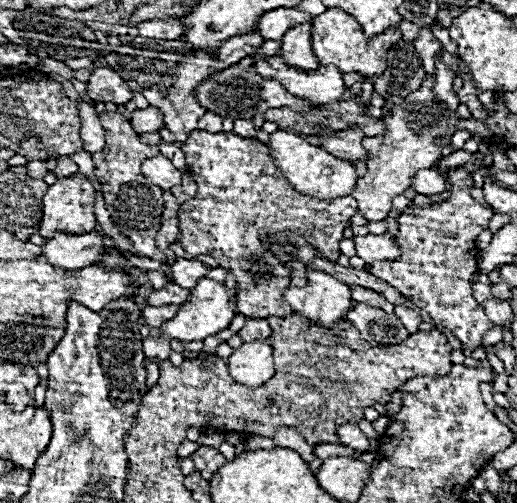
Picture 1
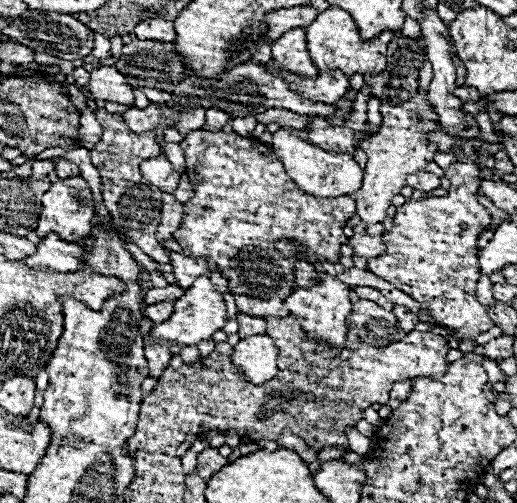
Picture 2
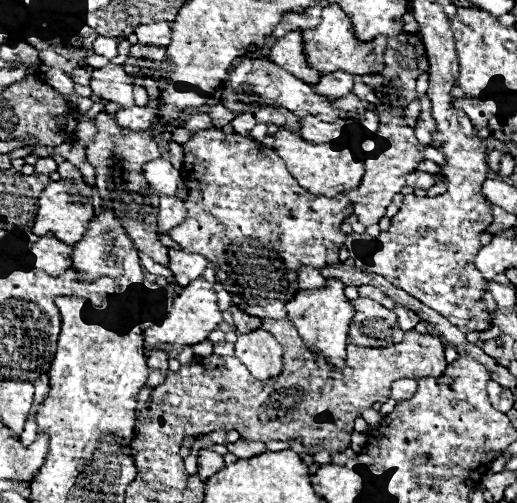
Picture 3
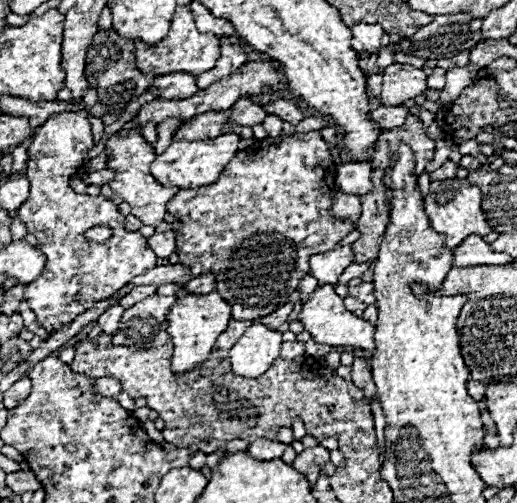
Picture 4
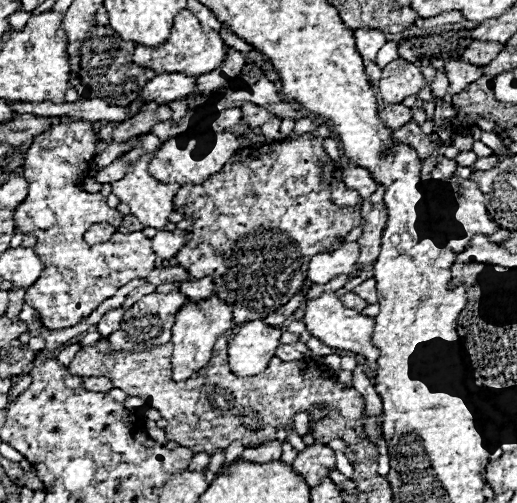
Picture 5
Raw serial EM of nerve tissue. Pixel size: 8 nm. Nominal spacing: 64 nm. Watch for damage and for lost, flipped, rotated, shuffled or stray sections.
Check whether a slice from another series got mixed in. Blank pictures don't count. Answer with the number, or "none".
none

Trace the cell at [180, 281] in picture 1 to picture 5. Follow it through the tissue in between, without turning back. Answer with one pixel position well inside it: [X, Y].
[324, 268]

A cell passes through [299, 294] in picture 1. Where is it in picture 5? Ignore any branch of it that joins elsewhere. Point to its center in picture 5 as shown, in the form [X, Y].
[196, 329]

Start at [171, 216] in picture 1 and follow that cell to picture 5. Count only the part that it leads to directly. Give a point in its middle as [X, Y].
[340, 196]

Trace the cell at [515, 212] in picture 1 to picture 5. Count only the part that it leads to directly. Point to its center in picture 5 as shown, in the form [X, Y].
[12, 194]

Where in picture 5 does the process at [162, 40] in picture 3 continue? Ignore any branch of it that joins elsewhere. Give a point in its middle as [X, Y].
[367, 42]

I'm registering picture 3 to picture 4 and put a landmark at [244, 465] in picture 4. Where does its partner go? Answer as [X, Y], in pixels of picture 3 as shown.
[272, 465]

